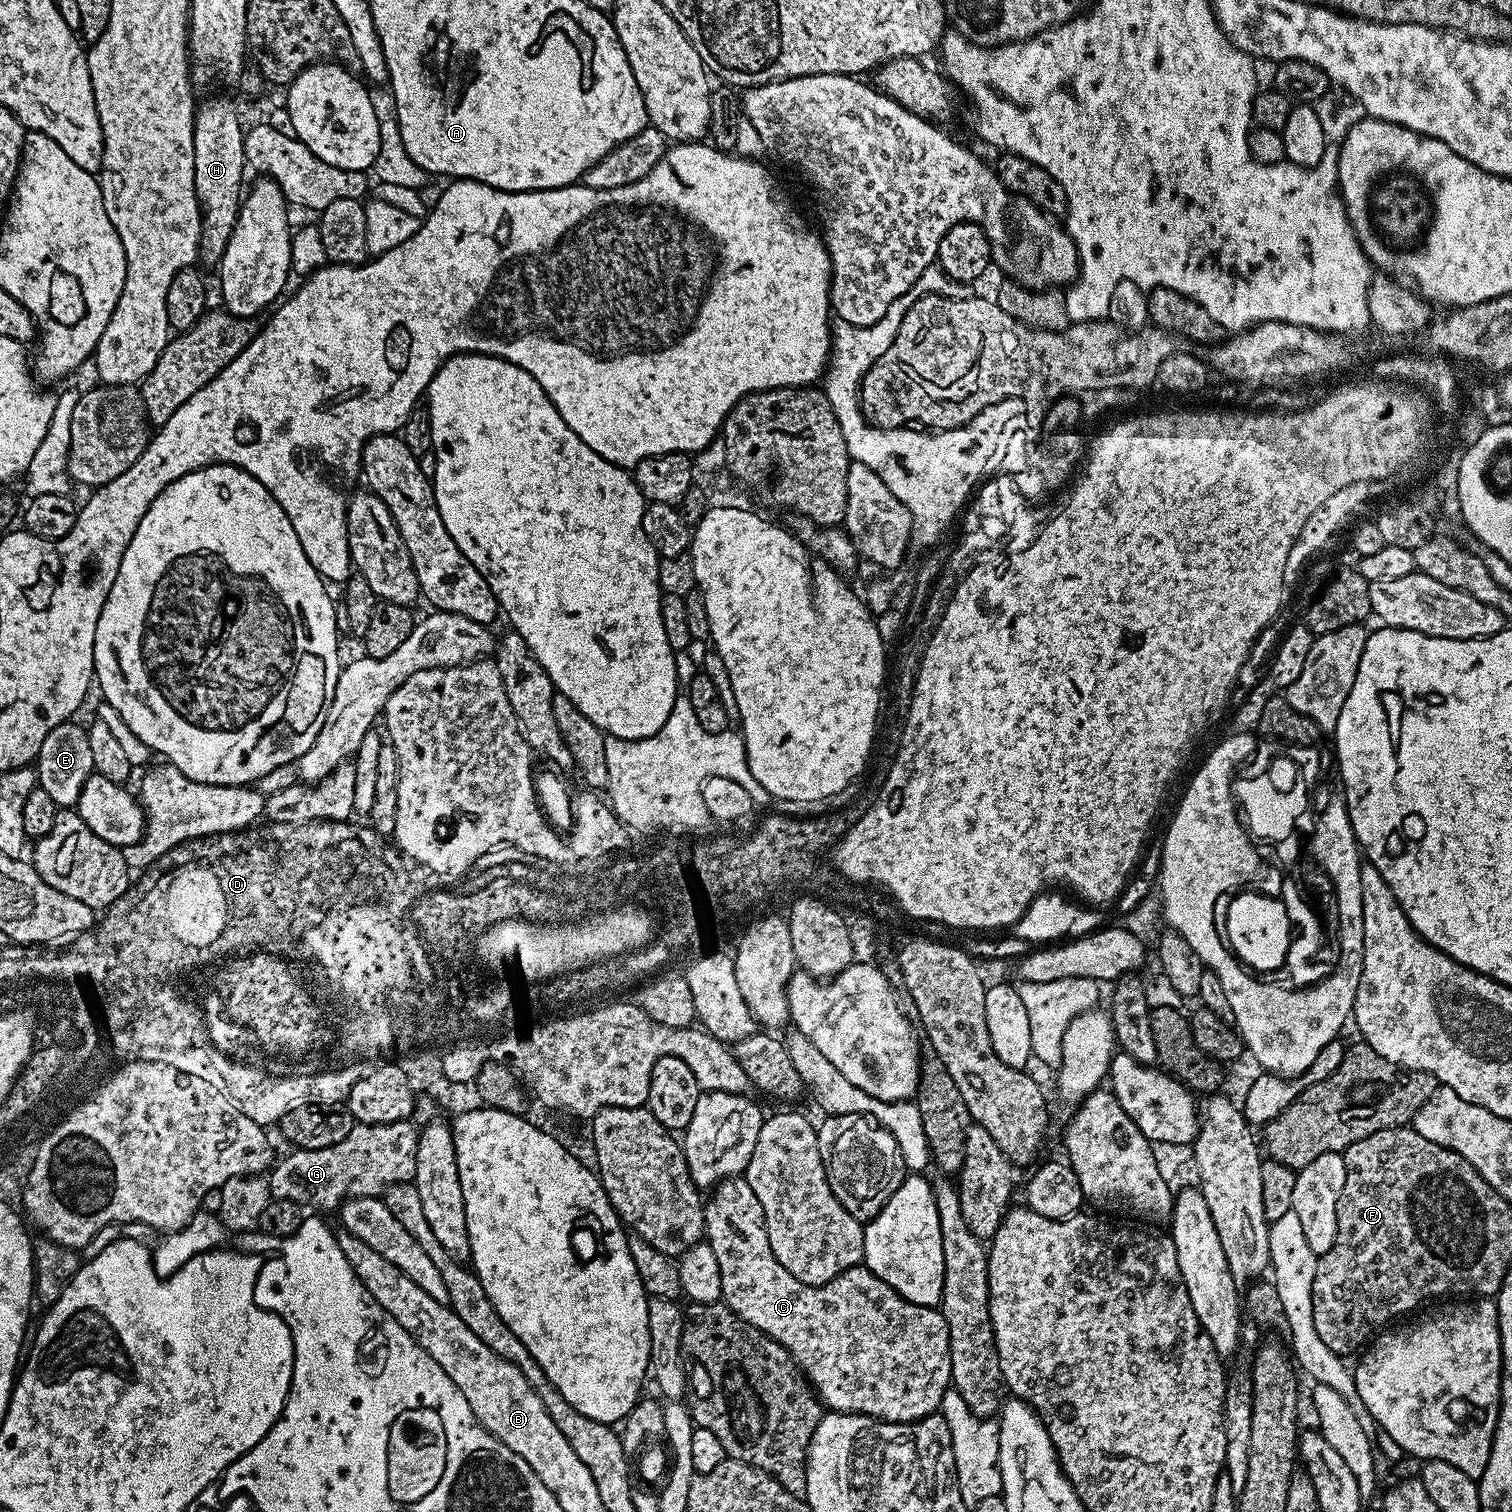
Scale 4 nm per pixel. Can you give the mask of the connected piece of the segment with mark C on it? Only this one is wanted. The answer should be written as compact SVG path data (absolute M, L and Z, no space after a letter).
M743 1175L731 1176L729 1180L722 1180L715 1188L711 1189L704 1205L704 1231L706 1243L712 1247L718 1257L718 1271L722 1274L722 1300L728 1305L730 1311L738 1314L750 1326L762 1330L775 1340L796 1359L796 1365L808 1377L815 1393L820 1398L825 1409L834 1412L857 1412L863 1416L875 1416L877 1420L889 1420L891 1424L911 1424L913 1420L920 1420L923 1416L933 1415L943 1405L944 1395L949 1392L952 1382L952 1367L950 1366L950 1334L946 1326L946 1318L939 1307L926 1308L902 1298L889 1284L882 1282L882 1278L875 1276L869 1268L857 1266L838 1274L830 1282L819 1286L803 1284L774 1258L774 1250L770 1250L770 1238L766 1234L762 1202L758 1202L754 1190L750 1190L748 1181Z

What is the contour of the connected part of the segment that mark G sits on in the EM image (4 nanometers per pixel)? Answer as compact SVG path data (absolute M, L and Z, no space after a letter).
M408 1120L389 1124L353 1123L350 1134L342 1142L334 1142L334 1146L322 1146L322 1150L297 1148L289 1151L289 1156L281 1160L279 1157L266 1179L274 1200L289 1200L312 1210L336 1210L346 1198L380 1196L393 1184L415 1181L417 1146L417 1125Z

